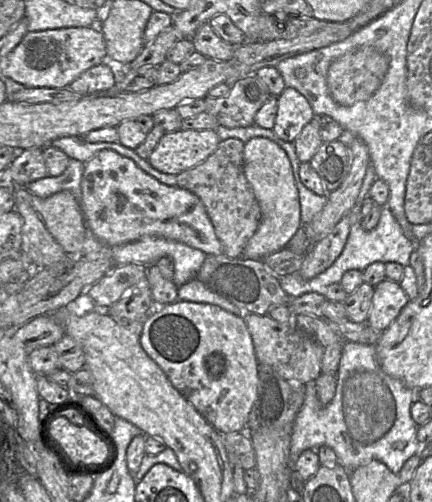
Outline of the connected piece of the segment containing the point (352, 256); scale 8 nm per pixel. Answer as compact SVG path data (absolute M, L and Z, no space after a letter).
M355 201L355 205L347 215L350 220L350 233L346 242L346 245L337 258L337 260L324 272L320 273L316 277L305 280L301 277L299 272L288 274L283 277L279 277L281 288L290 298L296 298L307 293L318 293L325 295L327 287L333 283L339 283L343 275L350 270L364 271L369 265L374 262L386 263L398 263L403 267L410 264L410 256L416 248L416 243L408 240L390 209L387 206L382 206L380 219L377 226L371 231L365 231L361 227L361 207L363 203Z

